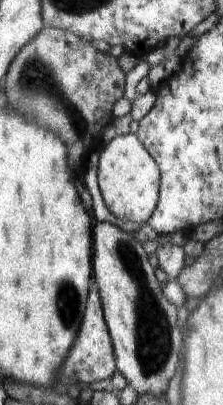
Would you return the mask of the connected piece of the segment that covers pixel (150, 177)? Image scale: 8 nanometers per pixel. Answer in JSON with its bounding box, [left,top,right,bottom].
[98,134,160,225]

